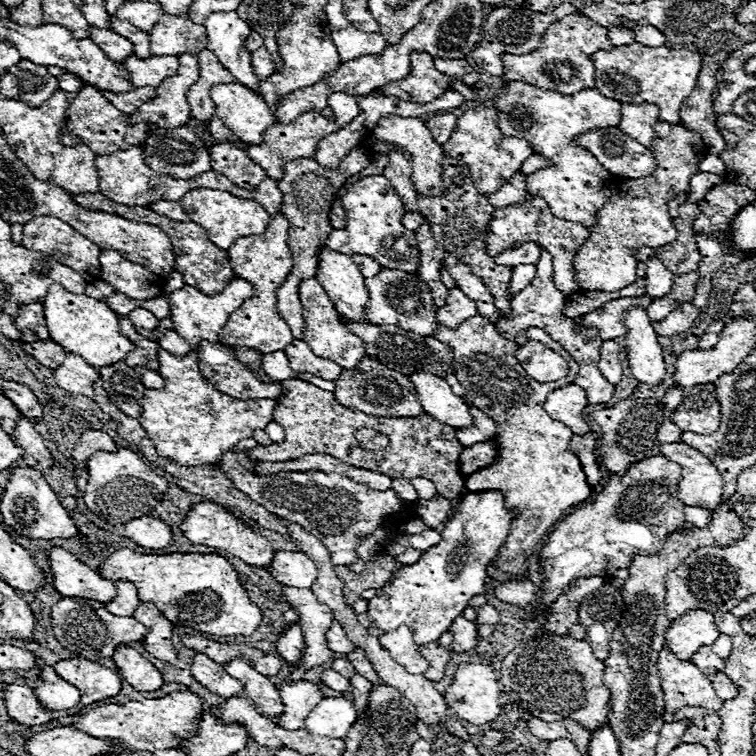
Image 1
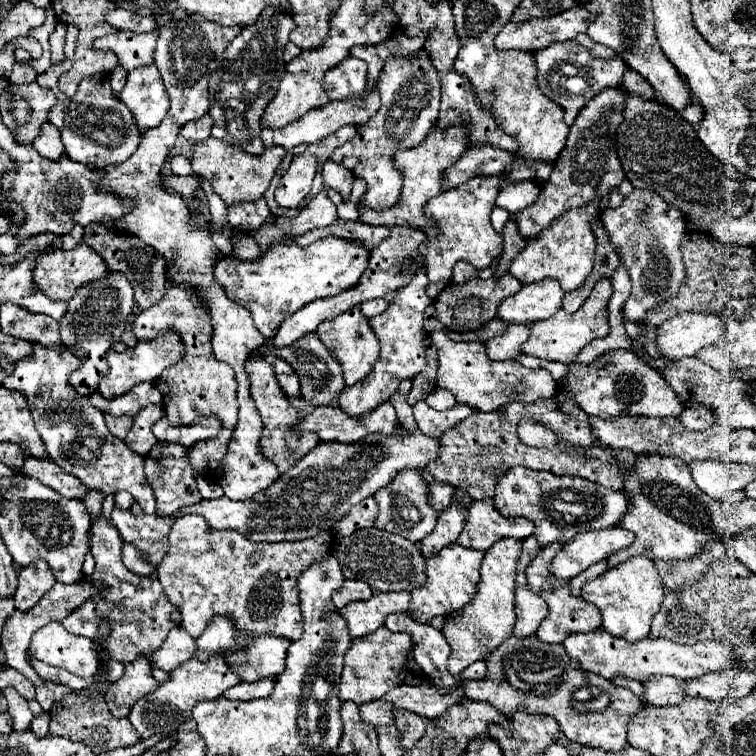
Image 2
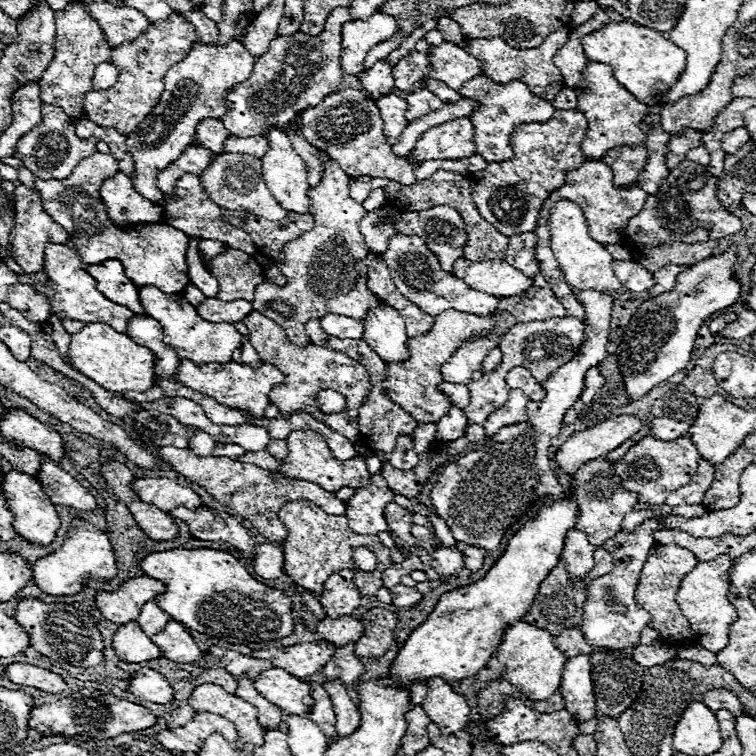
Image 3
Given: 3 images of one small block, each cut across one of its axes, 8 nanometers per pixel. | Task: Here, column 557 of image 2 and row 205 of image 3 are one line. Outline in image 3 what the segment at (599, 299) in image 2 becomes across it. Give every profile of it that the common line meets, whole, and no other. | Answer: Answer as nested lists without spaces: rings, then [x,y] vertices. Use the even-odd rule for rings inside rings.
[[[320,152],[320,156],[326,162],[326,170],[322,182],[310,190],[314,228],[302,234],[300,238],[288,242],[284,246],[286,262],[278,264],[288,284],[274,286],[268,280],[264,280],[256,288],[256,298],[252,300],[252,308],[278,322],[286,330],[290,342],[296,346],[310,344],[306,330],[302,330],[310,318],[322,318],[334,312],[362,322],[368,310],[372,310],[372,306],[380,306],[382,302],[374,292],[368,290],[366,284],[368,268],[364,268],[364,258],[370,254],[370,248],[366,246],[364,236],[358,230],[358,222],[364,218],[366,210],[362,208],[362,204],[350,198],[348,194],[350,178],[346,176],[346,172],[340,166],[336,166],[336,162],[332,162],[324,152]],[[276,300],[282,300],[290,306],[292,310],[290,318],[268,306],[268,302],[276,302]]]

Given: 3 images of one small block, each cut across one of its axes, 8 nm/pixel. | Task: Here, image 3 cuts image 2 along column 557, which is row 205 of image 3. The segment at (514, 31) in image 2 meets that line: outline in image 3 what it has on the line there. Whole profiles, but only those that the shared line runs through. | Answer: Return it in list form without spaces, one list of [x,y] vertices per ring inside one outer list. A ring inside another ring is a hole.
[[[20,186],[20,190],[14,190],[14,198],[16,198],[14,200],[16,226],[12,230],[12,244],[14,244],[14,254],[16,254],[14,260],[24,268],[24,272],[40,272],[46,244],[50,244],[50,242],[66,244],[70,240],[70,234],[46,214],[38,190]]]

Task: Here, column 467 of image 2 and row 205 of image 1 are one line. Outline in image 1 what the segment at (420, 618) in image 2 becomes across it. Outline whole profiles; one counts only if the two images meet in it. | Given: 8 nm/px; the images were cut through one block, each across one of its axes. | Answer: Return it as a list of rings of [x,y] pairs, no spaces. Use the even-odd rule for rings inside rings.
[[[510,82],[510,86],[496,96],[500,130],[504,130],[504,134],[508,136],[528,140],[534,152],[554,162],[552,166],[526,176],[526,184],[528,192],[544,198],[544,202],[550,206],[556,218],[580,222],[582,226],[596,226],[596,212],[612,196],[614,176],[606,168],[602,168],[602,164],[592,154],[574,146],[572,138],[584,130],[618,126],[622,118],[620,108],[622,104],[618,100],[602,96],[596,88],[588,88],[574,96],[566,96],[554,90],[542,90],[532,84]]]

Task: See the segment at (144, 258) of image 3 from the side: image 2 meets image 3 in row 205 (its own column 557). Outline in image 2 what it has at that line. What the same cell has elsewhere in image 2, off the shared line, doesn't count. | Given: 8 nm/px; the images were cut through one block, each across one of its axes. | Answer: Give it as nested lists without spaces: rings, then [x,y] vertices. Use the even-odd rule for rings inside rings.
[[[574,40],[542,48],[540,52],[536,52],[534,60],[536,60],[536,68],[538,68],[538,76],[536,76],[538,88],[542,90],[544,96],[548,96],[552,102],[556,102],[558,106],[564,108],[564,112],[566,112],[564,120],[568,126],[574,124],[576,116],[580,114],[580,110],[586,106],[586,102],[590,98],[594,98],[596,94],[600,94],[606,88],[620,88],[624,72],[628,70],[626,62],[620,56],[612,56],[608,60],[590,56]]]

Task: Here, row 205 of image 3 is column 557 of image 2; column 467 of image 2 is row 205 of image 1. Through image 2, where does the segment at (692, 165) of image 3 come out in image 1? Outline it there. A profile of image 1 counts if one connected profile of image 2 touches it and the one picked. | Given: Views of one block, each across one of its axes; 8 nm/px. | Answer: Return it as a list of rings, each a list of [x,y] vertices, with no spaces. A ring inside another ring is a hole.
[[[684,202],[684,206],[678,208],[678,218],[674,218],[674,226],[678,230],[678,238],[666,246],[660,246],[654,250],[654,256],[668,266],[674,274],[690,274],[698,270],[700,264],[700,252],[694,242],[692,222],[700,214],[698,204]]]

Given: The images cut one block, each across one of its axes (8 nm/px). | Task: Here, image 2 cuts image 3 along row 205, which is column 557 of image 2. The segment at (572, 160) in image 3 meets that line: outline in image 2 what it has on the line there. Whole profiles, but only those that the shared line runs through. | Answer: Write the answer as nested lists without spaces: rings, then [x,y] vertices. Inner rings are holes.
[[[514,466],[496,482],[494,504],[502,516],[524,516],[534,522],[534,536],[540,548],[554,542],[566,544],[578,532],[616,526],[626,516],[630,496],[628,492],[612,492],[606,486],[590,482],[580,476],[556,476],[552,472],[536,472],[524,466]]]

